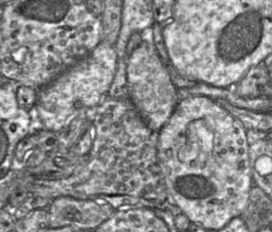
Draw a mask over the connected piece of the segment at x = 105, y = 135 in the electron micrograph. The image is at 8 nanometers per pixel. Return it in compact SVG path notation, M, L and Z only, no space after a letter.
M126 55L125 58L118 58L113 82L100 104L95 108L95 119L93 121L95 139L88 154L87 163L67 178L51 180L25 176L19 181L19 186L16 190L25 190L31 195L48 198L50 200L60 196L70 196L75 199L106 202L115 210L144 206L151 210L170 210L174 216L181 213L179 208L172 203L169 197L158 164L157 144L159 133L146 125L130 98L127 82L128 59L128 55Z

